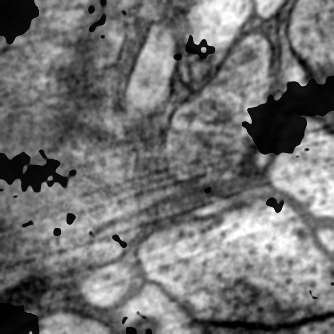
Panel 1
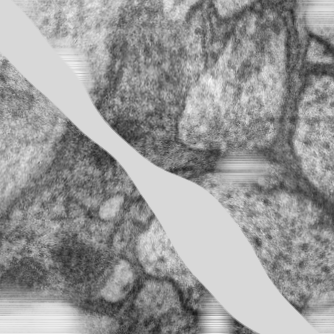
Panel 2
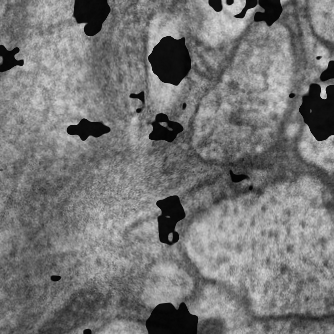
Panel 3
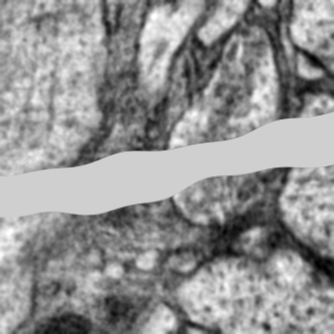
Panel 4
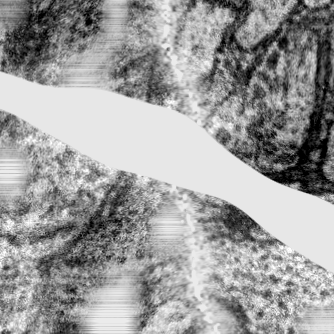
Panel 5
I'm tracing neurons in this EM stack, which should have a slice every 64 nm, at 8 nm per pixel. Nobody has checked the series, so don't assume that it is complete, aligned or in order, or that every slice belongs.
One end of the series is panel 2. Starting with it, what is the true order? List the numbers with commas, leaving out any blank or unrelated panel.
2, 4, 5, 3, 1

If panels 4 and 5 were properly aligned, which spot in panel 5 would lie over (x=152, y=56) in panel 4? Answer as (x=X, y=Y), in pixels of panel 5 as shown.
(x=197, y=41)

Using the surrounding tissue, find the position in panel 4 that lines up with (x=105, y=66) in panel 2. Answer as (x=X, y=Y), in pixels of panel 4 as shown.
(x=99, y=122)

